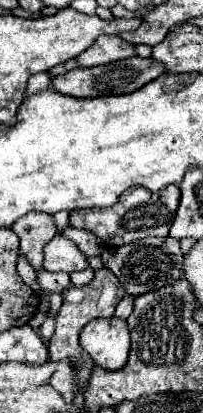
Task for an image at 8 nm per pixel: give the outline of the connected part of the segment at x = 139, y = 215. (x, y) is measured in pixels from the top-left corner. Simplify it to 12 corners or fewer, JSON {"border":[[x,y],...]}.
{"border":[[179,186],[131,188],[111,210],[75,210],[73,228],[125,246],[169,236]]}

